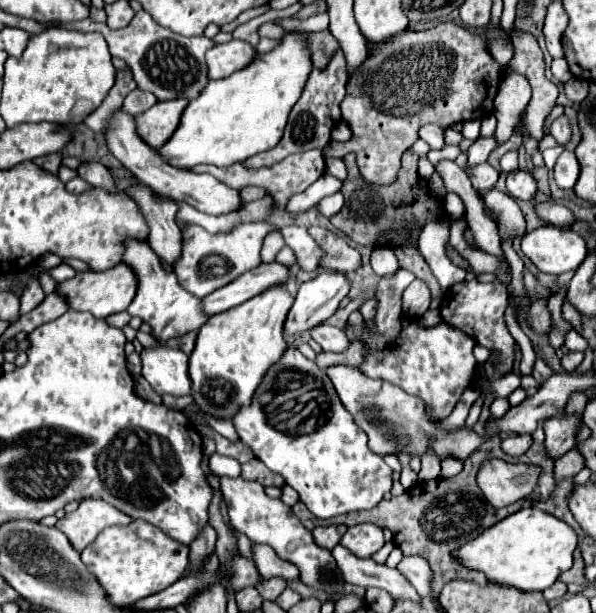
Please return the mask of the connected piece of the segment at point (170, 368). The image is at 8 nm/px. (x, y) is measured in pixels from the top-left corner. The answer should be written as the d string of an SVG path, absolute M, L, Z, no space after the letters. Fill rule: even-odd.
M166 344L154 348L142 348L142 376L158 394L184 396L190 394L188 356L178 348Z

